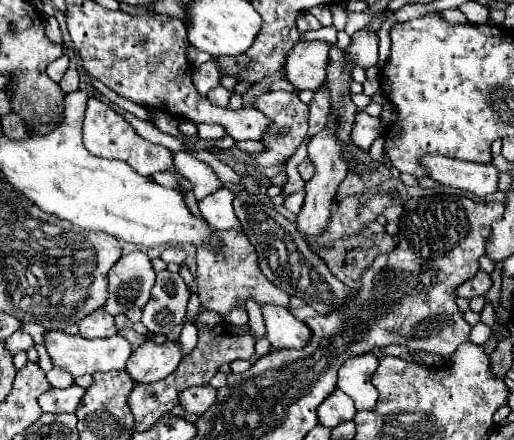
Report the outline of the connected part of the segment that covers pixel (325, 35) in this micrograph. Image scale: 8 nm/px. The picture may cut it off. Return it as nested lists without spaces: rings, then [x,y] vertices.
[[[321,27],[319,31],[308,31],[302,34],[305,41],[335,41],[335,27]]]

